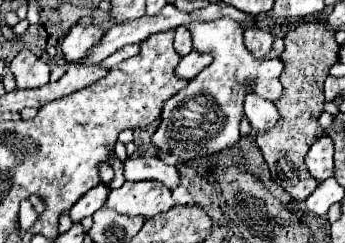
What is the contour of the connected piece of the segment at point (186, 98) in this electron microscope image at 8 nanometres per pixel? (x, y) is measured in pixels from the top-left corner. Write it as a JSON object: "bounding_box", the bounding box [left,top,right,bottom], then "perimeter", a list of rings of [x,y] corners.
{"bounding_box":[152,17,284,163],"perimeter":[[[224,17],[212,23],[192,23],[188,27],[198,53],[214,55],[212,63],[188,81],[188,87],[172,95],[162,109],[160,125],[152,135],[152,145],[162,153],[174,153],[178,163],[222,153],[234,147],[240,139],[238,127],[244,117],[244,99],[254,93],[268,101],[280,99],[284,61],[280,57],[258,59],[244,45],[244,29],[240,23]]]}

